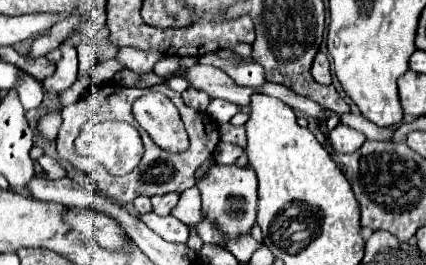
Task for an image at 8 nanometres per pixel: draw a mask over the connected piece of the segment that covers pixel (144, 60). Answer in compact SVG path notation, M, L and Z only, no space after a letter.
M120 48L120 52L118 52L116 58L118 58L124 66L128 66L130 70L134 70L136 74L146 74L146 72L152 72L154 64L156 64L162 56L164 56L164 54L160 54L160 52L150 52L150 50L142 52L142 50L134 50L134 48Z

